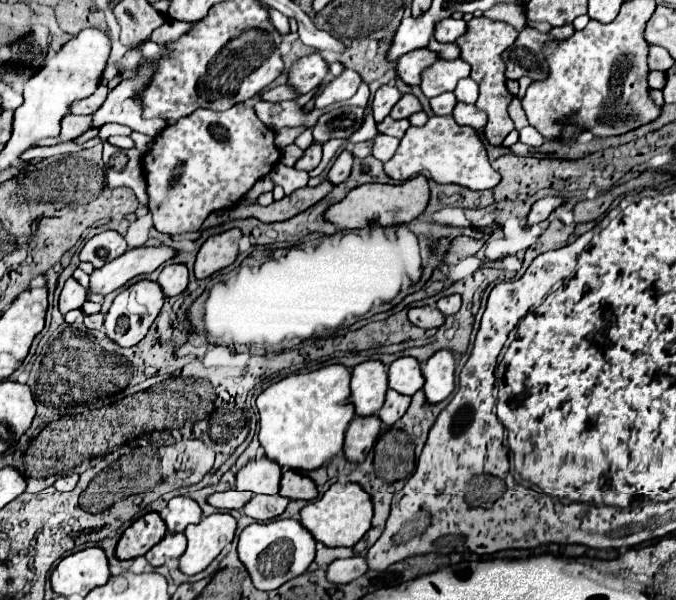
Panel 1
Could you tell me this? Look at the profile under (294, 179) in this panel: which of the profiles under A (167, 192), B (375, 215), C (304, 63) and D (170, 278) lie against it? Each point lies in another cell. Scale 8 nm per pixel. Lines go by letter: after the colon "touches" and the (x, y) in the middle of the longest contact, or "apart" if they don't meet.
A: touches (273, 167)
B: apart
C: apart
D: apart

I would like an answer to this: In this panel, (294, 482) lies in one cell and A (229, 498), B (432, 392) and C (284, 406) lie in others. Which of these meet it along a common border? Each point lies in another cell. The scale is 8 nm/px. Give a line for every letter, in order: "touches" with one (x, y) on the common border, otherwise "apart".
A: apart
B: apart
C: touches (297, 471)

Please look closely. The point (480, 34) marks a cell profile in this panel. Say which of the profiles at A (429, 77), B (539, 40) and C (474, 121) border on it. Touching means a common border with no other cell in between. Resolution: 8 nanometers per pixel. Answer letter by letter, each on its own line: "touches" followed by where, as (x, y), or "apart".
A: touches (466, 63)
B: touches (504, 60)
C: touches (485, 114)

